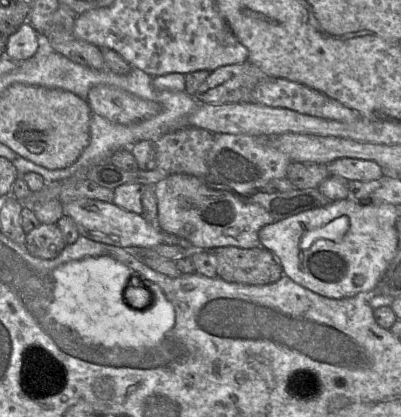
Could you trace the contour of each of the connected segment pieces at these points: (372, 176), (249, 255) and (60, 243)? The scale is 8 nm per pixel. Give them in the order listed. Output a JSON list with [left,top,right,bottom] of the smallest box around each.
[[329,158,383,181],[207,245,284,285],[26,224,67,259]]

